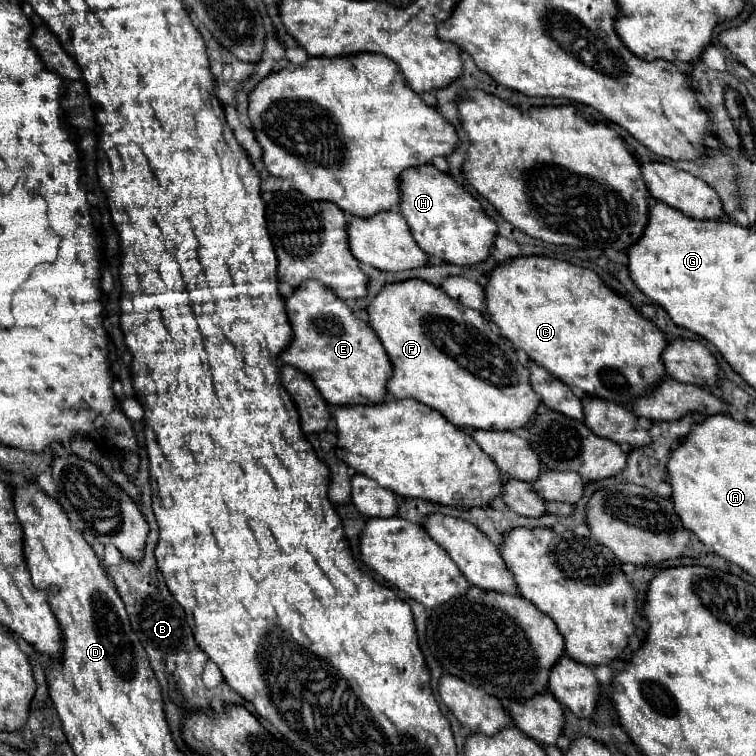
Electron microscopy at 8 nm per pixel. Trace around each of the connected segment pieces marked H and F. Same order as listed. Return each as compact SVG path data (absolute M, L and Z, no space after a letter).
M432 165L412 167L402 173L398 191L400 213L406 219L414 241L426 255L436 257L444 263L466 267L488 257L492 239L496 235L496 223L482 211L480 203L450 175L438 171Z
M422 279L386 283L366 311L368 325L378 335L392 363L392 377L386 383L390 397L416 399L440 411L450 423L466 431L508 431L522 427L532 419L536 407L540 405L540 397L528 383L526 367L518 361L512 343L506 341L490 323L484 323L482 313L464 307L460 301L450 299L440 287L434 287Z

